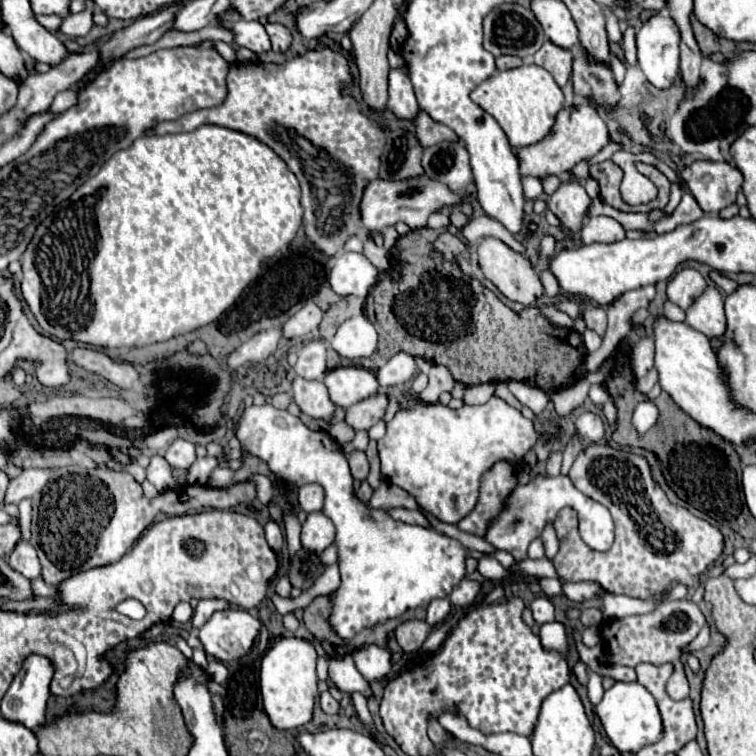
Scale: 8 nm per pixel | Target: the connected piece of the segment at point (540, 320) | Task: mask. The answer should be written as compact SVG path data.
M415 229L407 235L399 237L395 247L391 249L391 269L387 275L381 275L377 285L367 295L365 315L375 325L379 333L377 351L367 359L345 359L335 355L335 349L327 351L327 367L335 369L339 365L361 365L365 369L379 369L391 355L403 351L413 357L425 357L431 363L439 363L449 367L455 381L471 387L477 383L501 383L501 381L529 381L545 391L561 391L571 387L581 375L577 375L577 367L581 359L585 359L587 349L583 345L583 337L577 331L557 327L549 323L537 307L527 307L521 313L505 307L489 289L485 289L479 281L465 275L457 263L443 259L441 253L431 249L439 231L435 229Z

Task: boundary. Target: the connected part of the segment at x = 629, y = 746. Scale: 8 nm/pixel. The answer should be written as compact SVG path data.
M615 683L605 691L601 703L595 707L595 713L599 715L611 745L615 745L621 753L637 753L663 737L663 723L655 697L639 683Z

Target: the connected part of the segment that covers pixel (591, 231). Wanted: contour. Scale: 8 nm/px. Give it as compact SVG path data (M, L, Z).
M589 217L589 223L581 229L581 243L615 243L625 239L625 229L613 217Z

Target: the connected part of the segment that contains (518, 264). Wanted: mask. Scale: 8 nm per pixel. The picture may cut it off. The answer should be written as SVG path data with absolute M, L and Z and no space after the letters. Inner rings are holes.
M483 237L479 247L477 247L477 255L479 255L479 267L483 271L483 275L511 301L519 301L521 305L533 305L535 297L543 295L543 285L537 277L537 271L531 267L529 259L517 251L513 251L511 247L507 247L501 239L495 237Z

